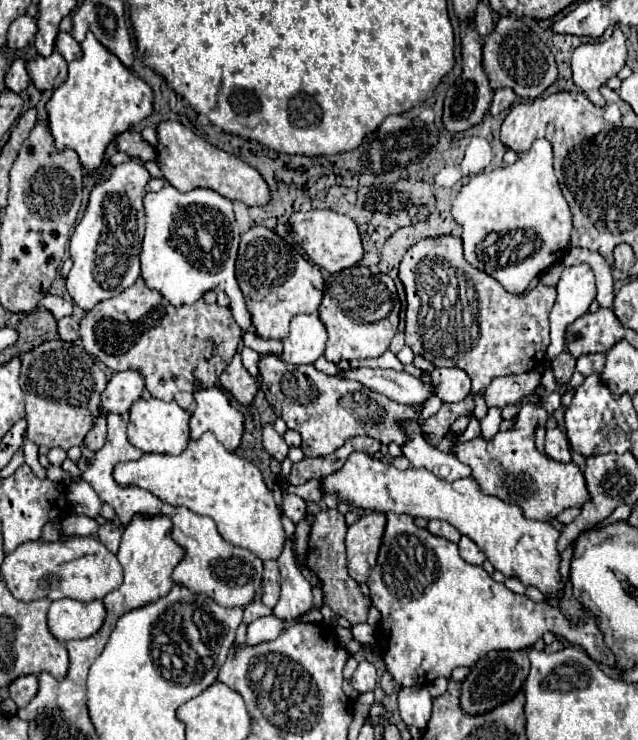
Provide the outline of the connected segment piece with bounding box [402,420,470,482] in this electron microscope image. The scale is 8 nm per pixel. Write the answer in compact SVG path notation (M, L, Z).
M414 420L404 422L402 428L412 438L408 444L402 446L402 452L414 468L426 468L434 476L448 480L448 482L470 476L470 468L466 464L462 464L452 452L440 452L434 446L430 446L426 442L426 438L422 436L420 426Z

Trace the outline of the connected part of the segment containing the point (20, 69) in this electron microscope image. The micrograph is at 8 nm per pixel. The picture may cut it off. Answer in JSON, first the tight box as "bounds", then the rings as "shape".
{"bounds":[6,60,30,92],"shape":[[[14,60],[14,64],[10,66],[10,70],[6,74],[6,86],[12,88],[14,92],[22,92],[28,88],[28,84],[30,84],[30,76],[26,70],[26,62]]]}

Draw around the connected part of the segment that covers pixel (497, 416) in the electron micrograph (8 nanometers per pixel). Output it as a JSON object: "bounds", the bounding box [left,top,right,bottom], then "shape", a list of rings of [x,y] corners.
{"bounds":[480,406,502,440],"shape":[[[496,406],[488,408],[486,416],[480,420],[482,436],[484,436],[486,440],[490,440],[490,438],[492,438],[492,436],[498,432],[498,428],[500,428],[500,422],[502,422],[502,410],[500,410],[500,408],[496,408]]]}

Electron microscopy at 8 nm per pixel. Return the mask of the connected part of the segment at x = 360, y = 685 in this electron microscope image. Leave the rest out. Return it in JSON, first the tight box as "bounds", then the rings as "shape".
{"bounds":[350,660,376,694],"shape":[[[366,660],[360,662],[354,676],[350,678],[350,682],[360,694],[368,692],[368,690],[374,690],[374,686],[376,686],[376,668],[374,668],[374,664],[370,664]]]}

